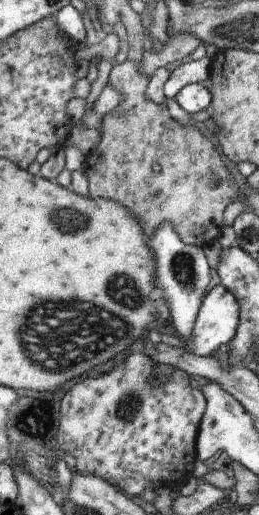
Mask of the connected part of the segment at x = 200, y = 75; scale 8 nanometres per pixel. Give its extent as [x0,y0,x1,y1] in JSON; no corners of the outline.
[164,56,211,104]

